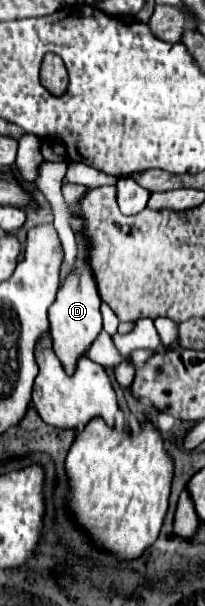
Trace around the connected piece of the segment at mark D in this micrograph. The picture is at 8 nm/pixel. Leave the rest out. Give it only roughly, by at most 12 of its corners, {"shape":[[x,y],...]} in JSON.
{"shape":[[74,213],[76,261],[50,307],[54,353],[72,373],[102,329],[88,267],[92,243]]}

